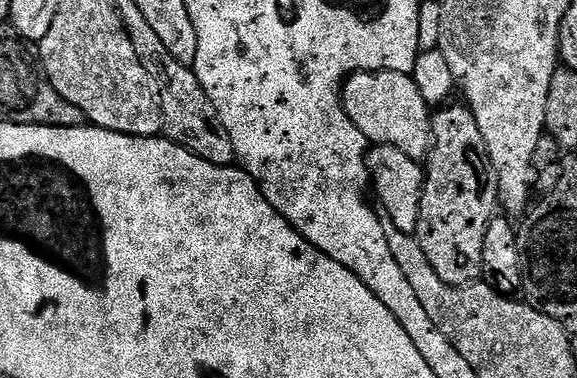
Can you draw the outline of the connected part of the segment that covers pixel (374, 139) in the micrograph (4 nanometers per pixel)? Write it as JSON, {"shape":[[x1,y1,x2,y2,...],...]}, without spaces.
{"shape":[[354,72,342,86,342,105,356,130,371,145,396,146,408,158,425,161,432,143,432,108,426,104,413,75,405,72]]}

